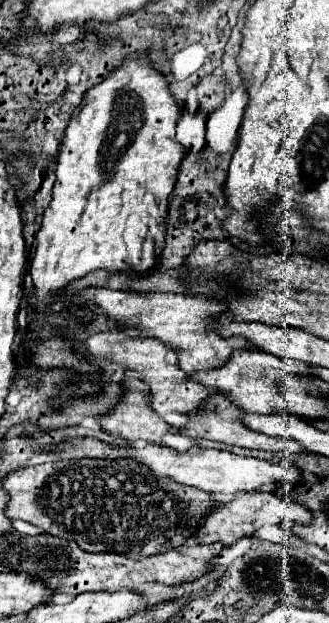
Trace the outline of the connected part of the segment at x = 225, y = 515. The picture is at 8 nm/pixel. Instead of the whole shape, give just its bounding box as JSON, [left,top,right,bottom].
[197,493,311,545]

